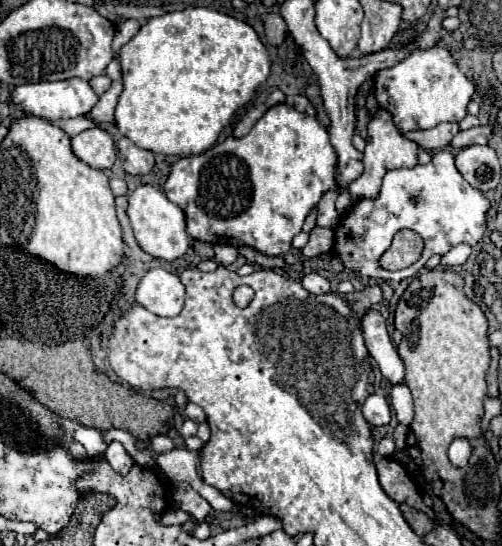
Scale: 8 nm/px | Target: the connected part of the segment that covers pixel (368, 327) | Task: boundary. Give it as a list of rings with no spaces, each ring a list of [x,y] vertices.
[[[367,310],[361,318],[361,330],[365,338],[365,346],[371,354],[371,358],[379,364],[381,374],[391,382],[403,382],[405,366],[385,330],[385,318],[379,310]]]

